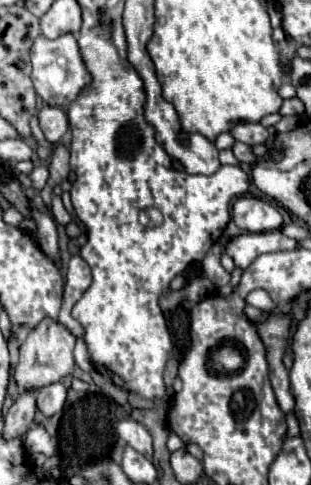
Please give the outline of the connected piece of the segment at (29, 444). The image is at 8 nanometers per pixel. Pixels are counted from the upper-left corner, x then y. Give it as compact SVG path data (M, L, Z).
M43 426L31 428L31 430L27 432L27 436L25 436L23 442L25 442L25 448L27 448L29 452L41 452L41 454L45 454L47 458L55 454L58 443L57 437L47 434Z

